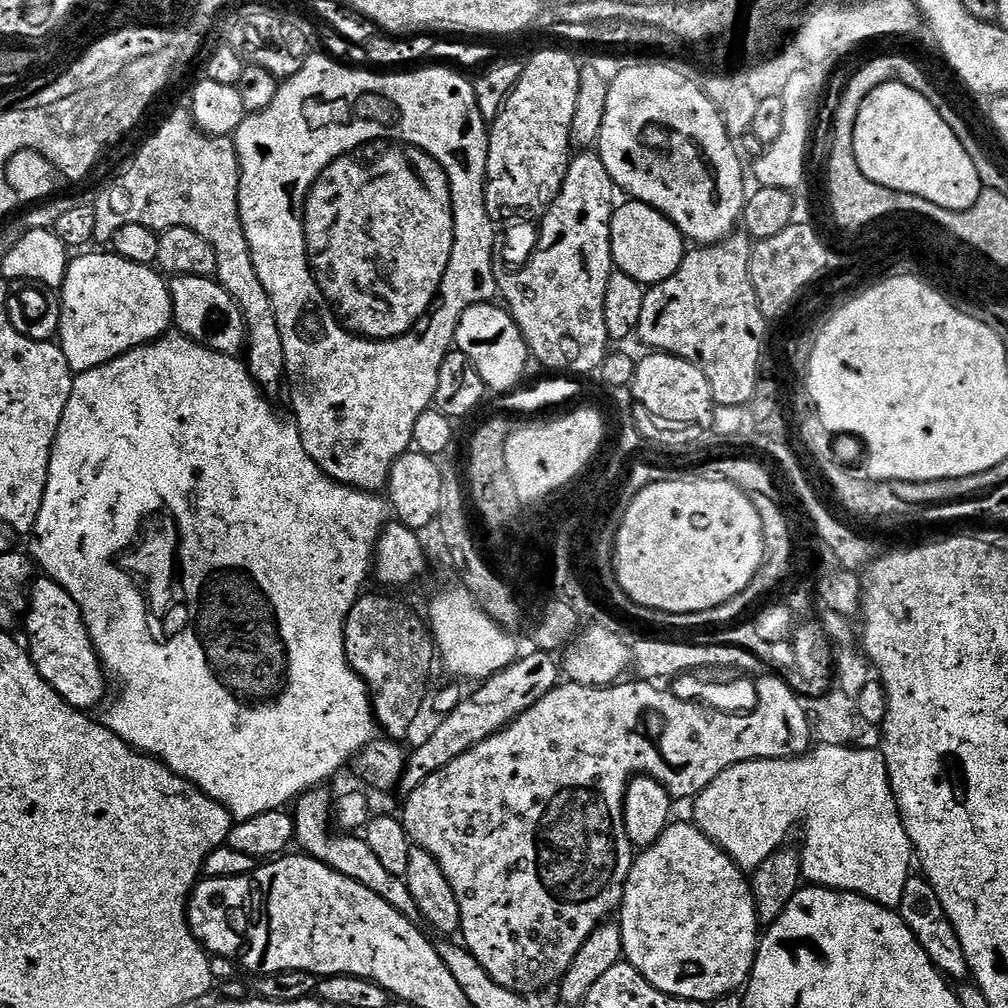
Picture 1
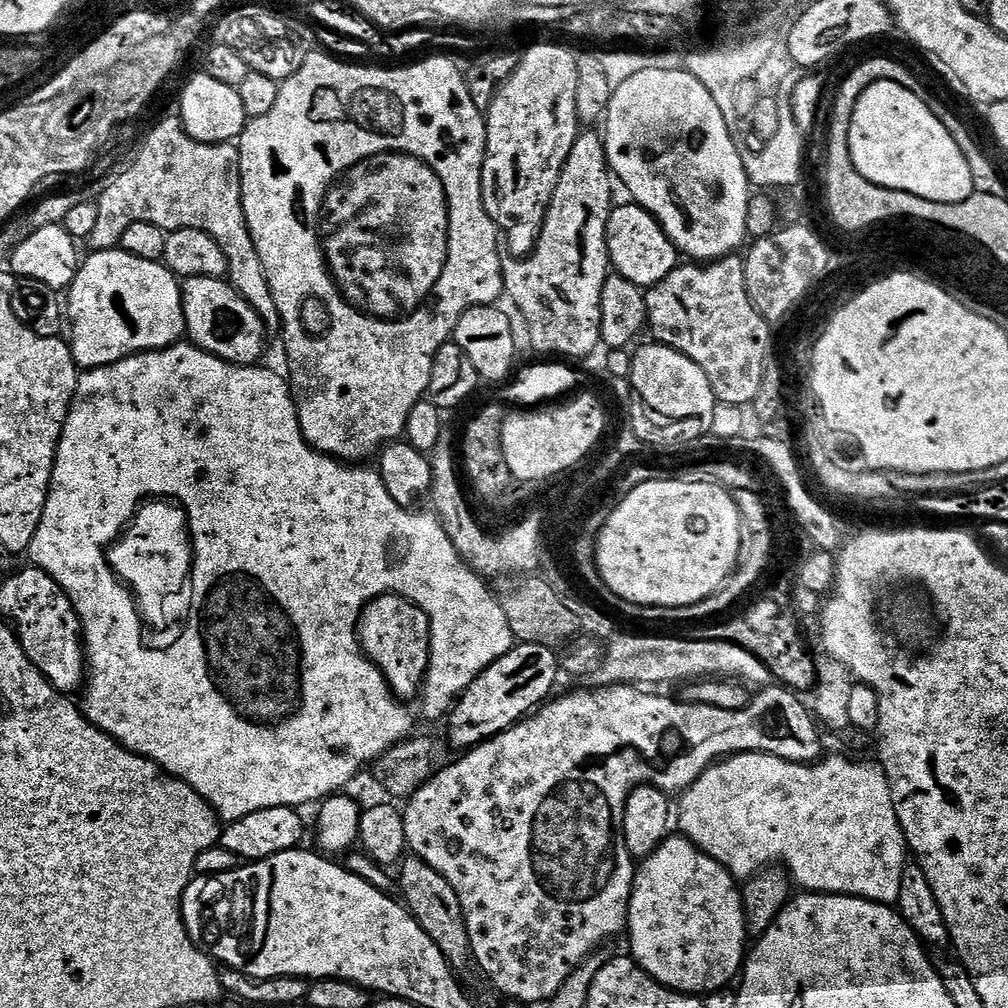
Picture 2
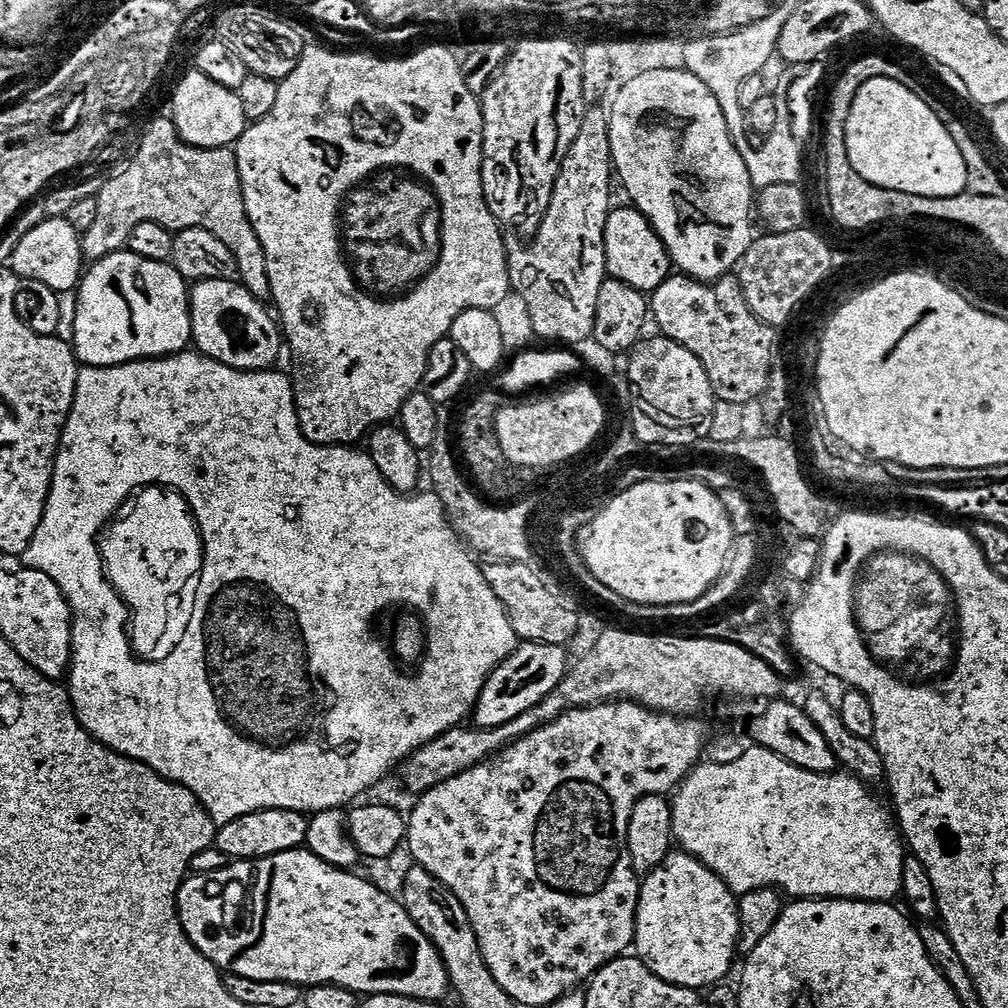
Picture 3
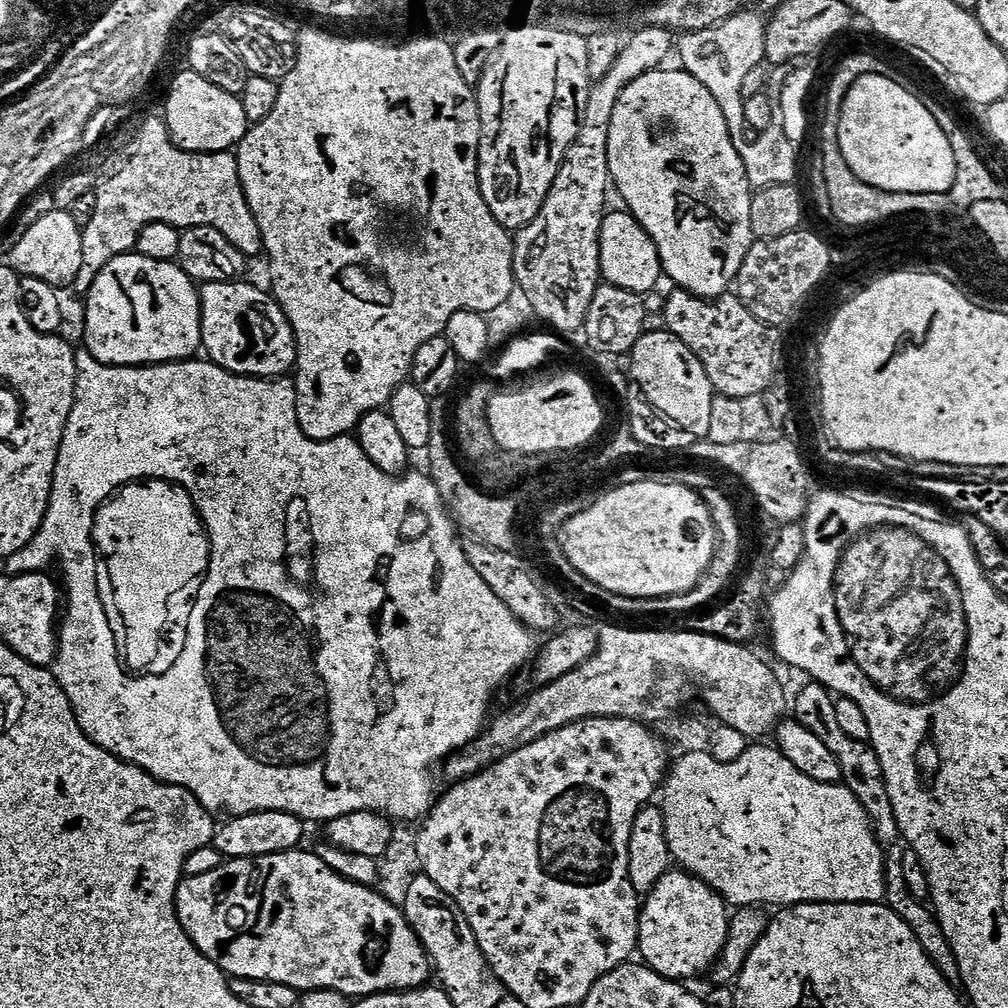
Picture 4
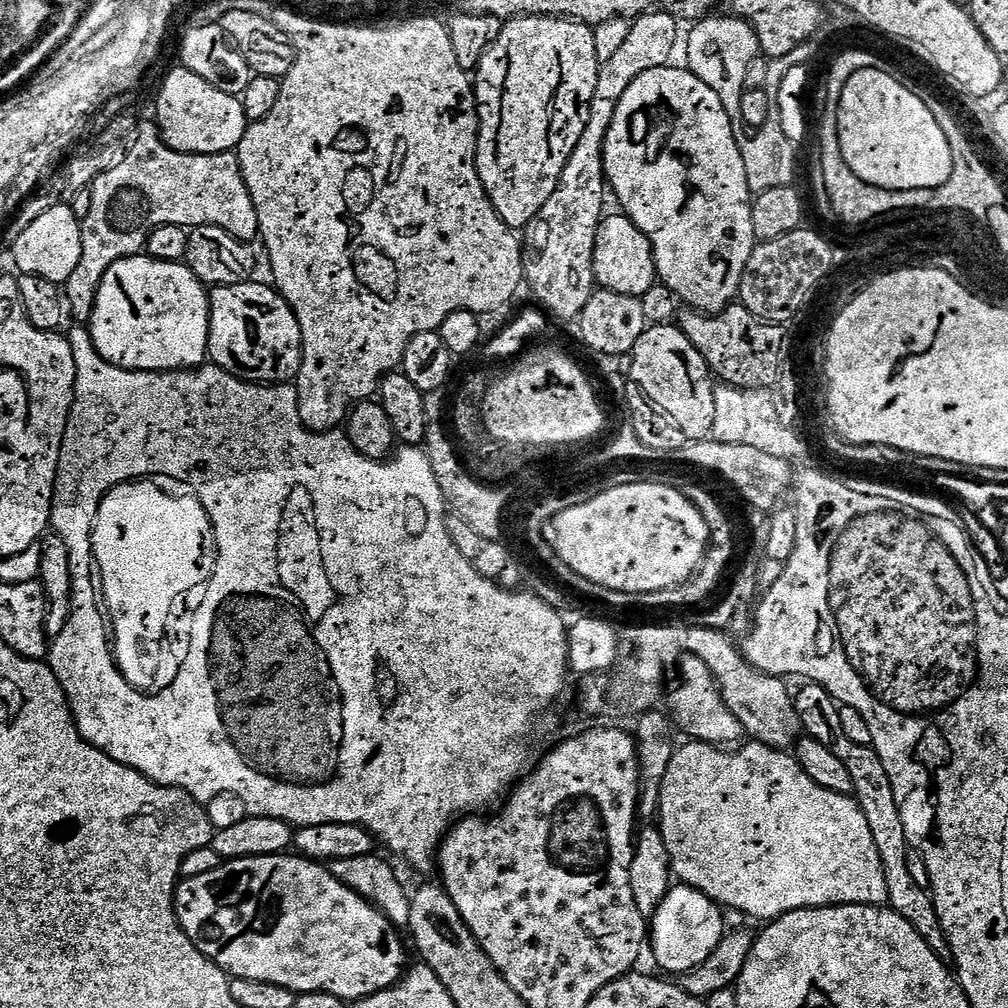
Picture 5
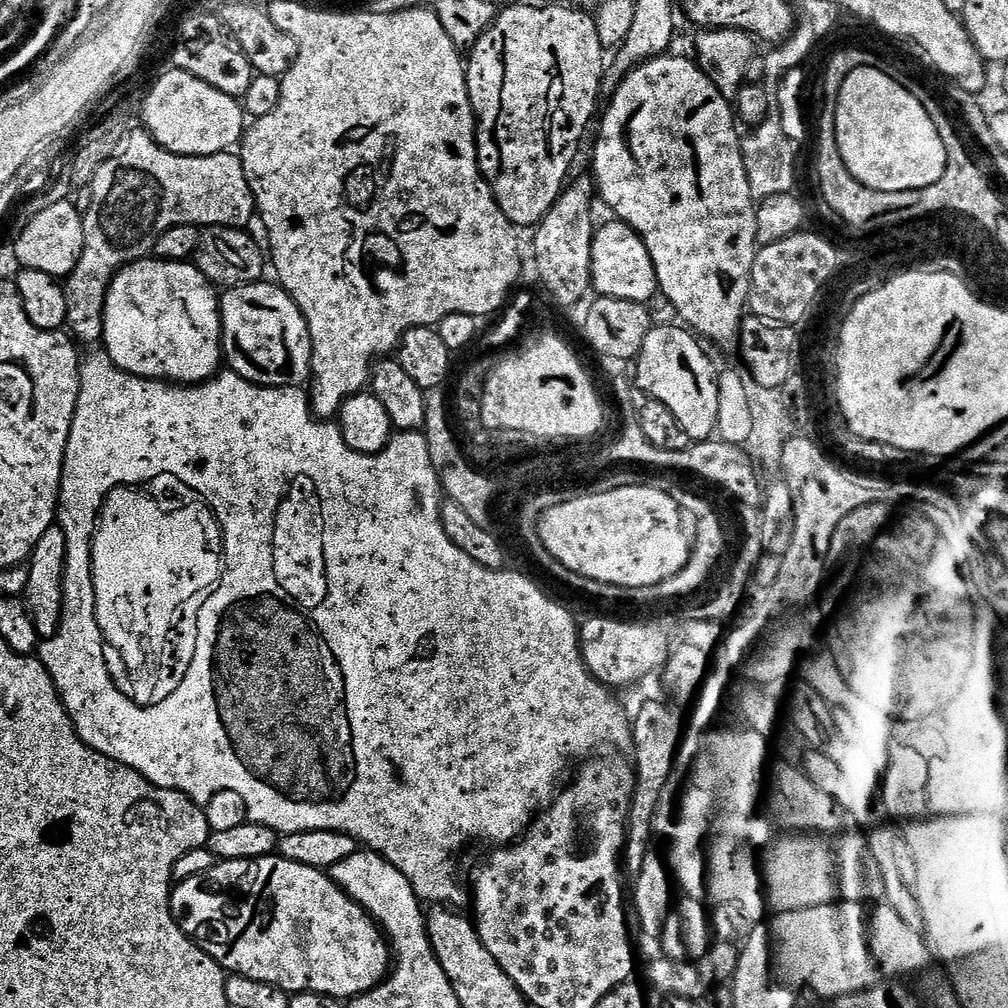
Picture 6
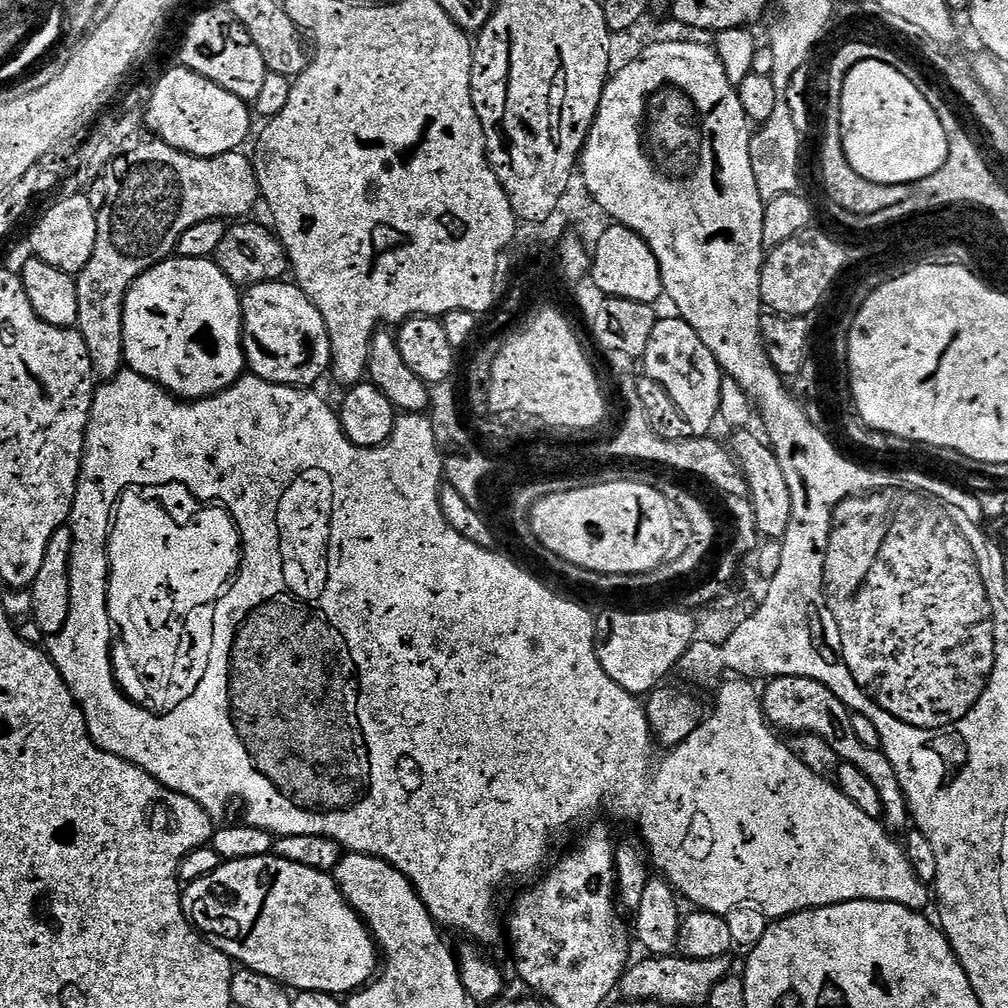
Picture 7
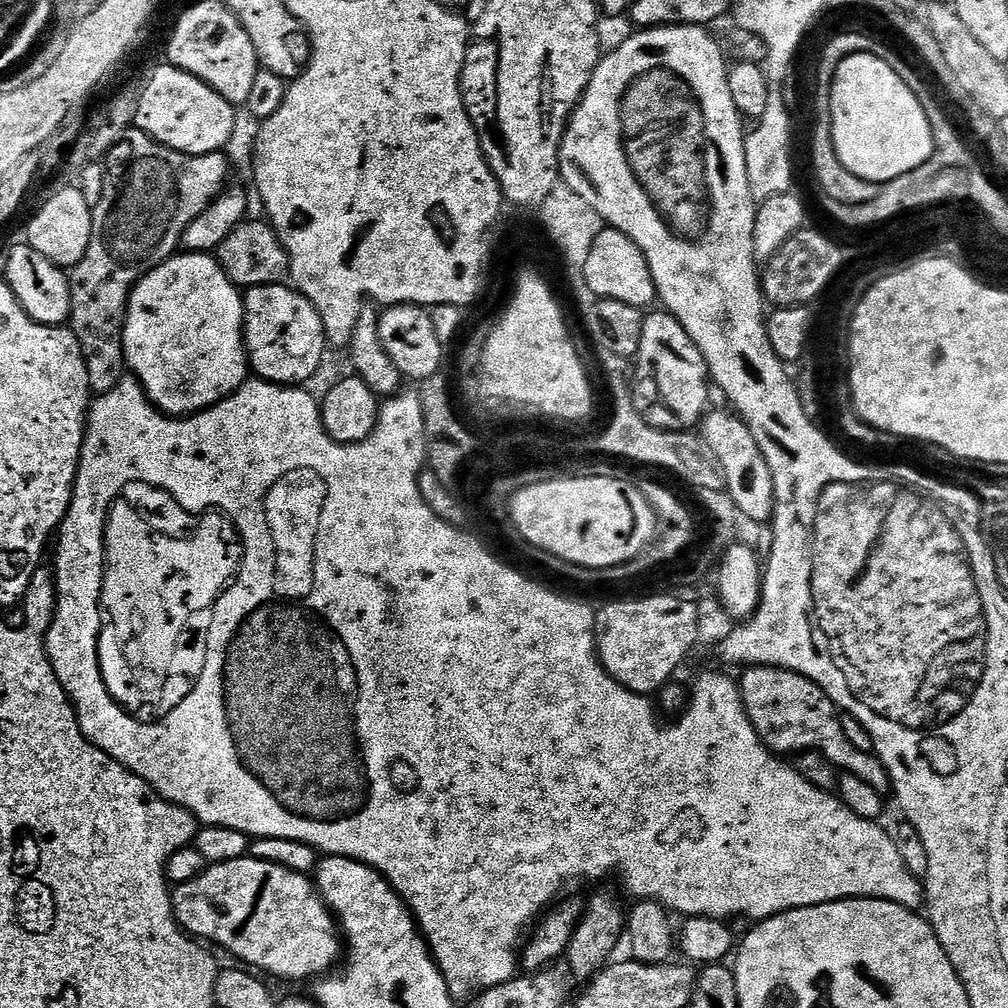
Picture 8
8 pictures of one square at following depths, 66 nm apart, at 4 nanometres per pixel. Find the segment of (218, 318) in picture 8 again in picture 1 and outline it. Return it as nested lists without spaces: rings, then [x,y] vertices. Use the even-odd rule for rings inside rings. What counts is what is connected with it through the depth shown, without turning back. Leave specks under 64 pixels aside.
[[[92,250],[85,251],[83,254],[85,256],[80,256],[71,261],[69,263],[68,269],[66,270],[66,278],[64,279],[64,285],[61,286],[61,288],[58,289],[60,293],[60,331],[58,333],[58,343],[60,345],[60,348],[64,351],[66,354],[66,362],[68,365],[71,366],[73,373],[79,374],[81,372],[89,372],[91,368],[97,368],[98,366],[102,366],[103,364],[108,364],[112,360],[116,360],[121,356],[122,354],[126,354],[130,350],[134,350],[135,348],[140,348],[143,346],[143,344],[150,344],[154,340],[161,339],[173,327],[174,321],[172,319],[172,295],[170,294],[170,290],[168,289],[169,281],[165,279],[163,275],[155,267],[146,265],[146,264],[135,264],[134,262],[126,262],[126,258],[122,258],[121,256],[113,254],[111,251],[108,250],[96,250],[100,252],[90,252]]]

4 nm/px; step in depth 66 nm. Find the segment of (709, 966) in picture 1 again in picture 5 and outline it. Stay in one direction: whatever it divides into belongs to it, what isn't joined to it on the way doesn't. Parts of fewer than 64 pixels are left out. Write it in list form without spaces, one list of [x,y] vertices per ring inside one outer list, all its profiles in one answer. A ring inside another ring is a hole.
[[[682,883],[673,886],[666,894],[662,906],[650,920],[650,952],[652,948],[652,956],[656,959],[657,966],[677,974],[692,972],[698,966],[702,966],[702,962],[706,962],[706,958],[714,954],[714,950],[720,945],[721,938],[726,935],[723,914],[725,915],[721,905],[699,892],[697,888],[691,888],[690,885]]]

